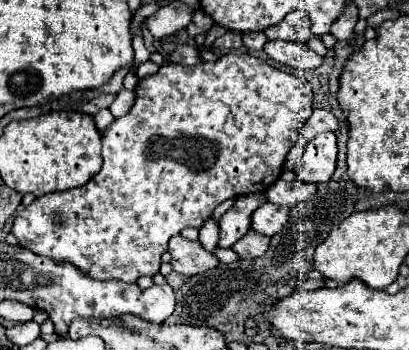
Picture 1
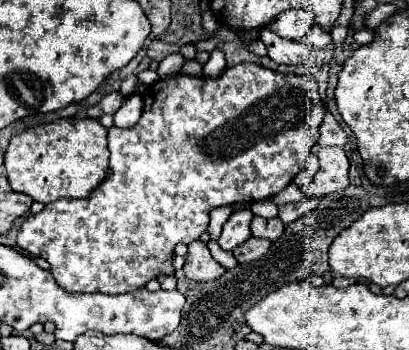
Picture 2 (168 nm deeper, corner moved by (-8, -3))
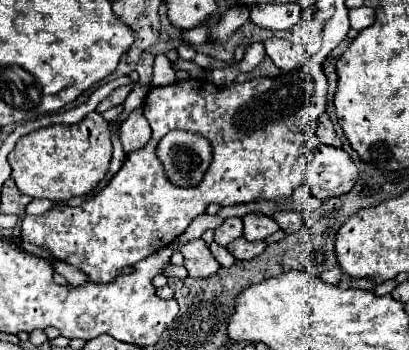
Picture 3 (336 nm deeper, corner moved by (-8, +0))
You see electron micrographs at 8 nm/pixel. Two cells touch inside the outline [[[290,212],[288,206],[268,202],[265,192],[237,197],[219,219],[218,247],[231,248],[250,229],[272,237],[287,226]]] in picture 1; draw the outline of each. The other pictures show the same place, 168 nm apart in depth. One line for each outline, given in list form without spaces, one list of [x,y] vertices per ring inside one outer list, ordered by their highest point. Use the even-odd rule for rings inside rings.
[[[265,192],[237,197],[232,207],[219,219],[218,247],[231,248],[238,239],[251,229],[251,218],[255,209],[267,203]]]
[[[264,203],[255,209],[251,218],[251,229],[263,235],[272,237],[283,231],[290,218],[291,208],[285,205]]]

